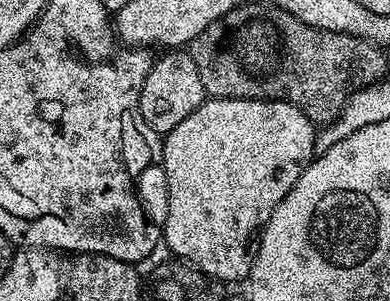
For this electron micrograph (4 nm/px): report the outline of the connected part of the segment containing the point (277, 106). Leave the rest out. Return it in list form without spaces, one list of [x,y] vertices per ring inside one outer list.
[[[223,97],[203,101],[199,109],[192,111],[192,115],[188,115],[188,119],[184,119],[184,123],[180,123],[180,127],[176,127],[171,133],[165,134],[162,141],[160,165],[162,161],[162,169],[166,172],[166,229],[164,225],[164,245],[167,245],[174,252],[171,254],[175,258],[185,259],[189,264],[196,266],[202,273],[206,273],[210,277],[216,277],[223,283],[238,281],[241,277],[242,280],[249,278],[250,264],[254,261],[252,246],[255,244],[256,238],[261,234],[262,228],[268,223],[272,211],[276,211],[280,199],[284,199],[284,195],[288,195],[288,191],[292,191],[296,179],[300,179],[300,175],[315,156],[315,136],[316,126],[314,122],[308,120],[304,115],[304,111],[292,107],[292,103],[224,99]]]

